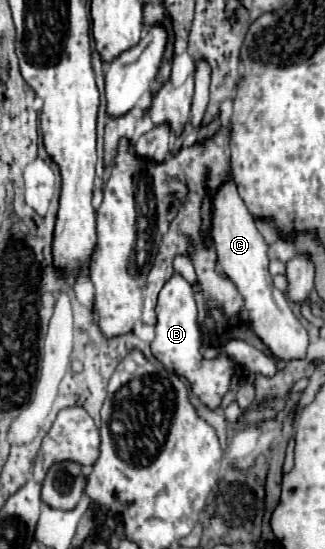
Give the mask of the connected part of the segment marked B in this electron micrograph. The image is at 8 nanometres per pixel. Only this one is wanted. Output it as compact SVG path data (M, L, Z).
M173 274L165 282L163 290L159 292L155 312L157 312L157 324L155 324L155 340L151 342L151 354L165 368L175 370L179 376L187 378L193 394L207 408L215 410L231 386L231 380L237 372L237 364L225 352L221 352L219 356L211 360L207 360L201 354L201 336L199 336L199 326L197 326L197 304L195 304L193 286L181 274Z

